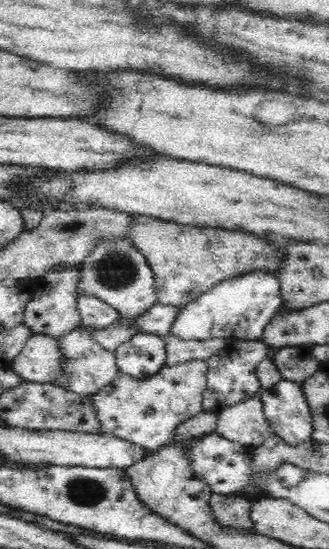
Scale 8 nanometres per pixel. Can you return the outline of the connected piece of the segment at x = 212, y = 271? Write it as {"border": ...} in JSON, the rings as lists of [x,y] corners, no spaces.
{"border":[[[133,214],[127,233],[134,246],[147,257],[147,262],[155,274],[157,303],[175,308],[182,308],[193,302],[218,283],[240,275],[251,274],[254,271],[271,274],[279,279],[283,263],[287,260],[287,249],[282,247],[280,242],[271,242],[247,232],[168,222],[147,215]]]}

